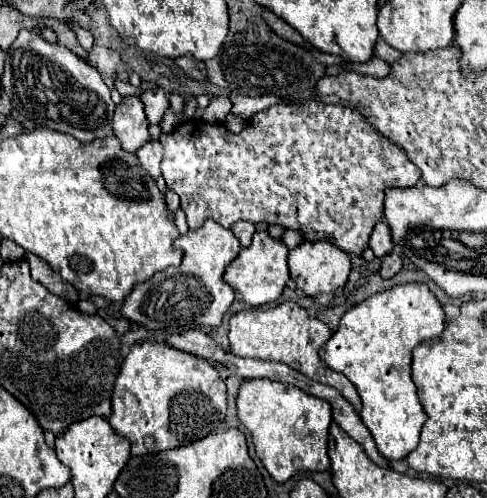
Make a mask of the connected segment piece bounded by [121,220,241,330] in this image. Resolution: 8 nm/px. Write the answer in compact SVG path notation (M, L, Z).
M205 220L201 228L197 230L189 230L187 234L183 234L179 240L175 240L173 244L175 248L181 248L185 252L181 266L177 268L167 268L163 272L157 272L153 278L149 278L145 284L137 284L137 288L133 288L131 296L127 296L121 312L123 316L127 316L133 322L139 322L143 326L147 326L149 330L159 330L159 328L175 328L175 326L211 326L217 328L223 322L225 312L229 310L229 306L235 300L235 288L231 288L225 280L225 268L227 264L241 252L241 244L235 240L235 234L227 228L223 228L221 224L215 224L213 220Z

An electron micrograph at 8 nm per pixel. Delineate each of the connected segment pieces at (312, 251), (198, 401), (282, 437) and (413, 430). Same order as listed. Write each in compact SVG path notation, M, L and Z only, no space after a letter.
M305 240L301 246L297 246L289 252L289 272L291 272L291 278L295 280L297 288L303 290L307 296L329 294L329 292L345 286L345 282L351 274L351 258L341 248L335 248L335 244Z
M141 342L127 354L115 382L109 424L117 434L121 432L129 438L133 456L143 456L205 438L225 420L225 412L225 384L219 380L219 372L209 360L201 360L169 344Z
M245 380L237 396L237 416L253 434L255 452L275 482L287 482L299 472L325 472L331 468L327 452L331 404L295 386L275 380Z
M411 282L411 284L399 284L391 290L379 292L361 304L353 306L349 312L339 322L337 332L329 338L327 344L319 350L321 360L335 372L345 374L357 388L361 400L363 400L363 410L359 412L363 424L369 428L371 436L375 438L377 450L387 458L387 460L403 460L407 454L417 446L421 428L427 420L427 414L423 406L417 400L415 394L415 384L411 380L411 352L417 344L427 342L431 338L439 338L447 326L447 316L443 306L437 302L435 294L427 288L423 282Z

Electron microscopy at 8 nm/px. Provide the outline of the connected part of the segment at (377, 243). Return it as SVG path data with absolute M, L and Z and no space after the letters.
M381 220L375 224L373 232L371 232L371 240L369 240L369 248L373 250L375 256L385 256L393 250L393 242L391 242L391 236L389 236L389 226Z

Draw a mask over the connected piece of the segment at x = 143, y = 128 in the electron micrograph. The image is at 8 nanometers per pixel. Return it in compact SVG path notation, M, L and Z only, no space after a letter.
M125 96L115 108L113 132L121 140L123 150L135 152L149 140L149 122L143 112L143 102L139 96Z

